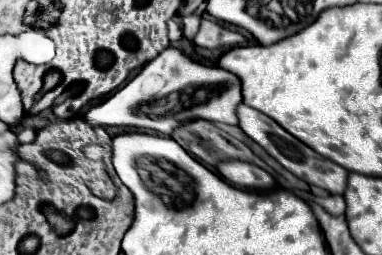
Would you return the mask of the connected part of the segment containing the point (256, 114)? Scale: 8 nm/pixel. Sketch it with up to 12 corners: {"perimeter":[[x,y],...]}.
{"perimeter":[[239,105],[239,127],[287,171],[343,195],[347,171]]}

